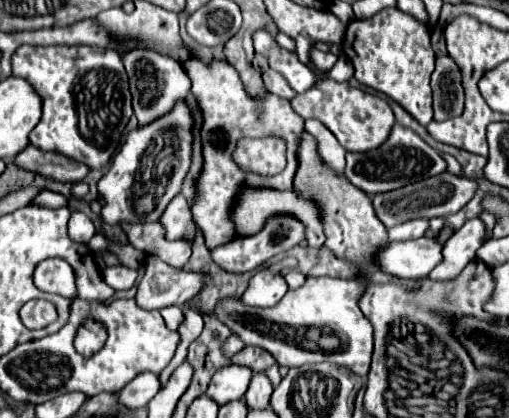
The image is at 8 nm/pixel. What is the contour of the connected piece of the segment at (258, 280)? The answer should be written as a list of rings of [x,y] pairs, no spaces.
[[[259,271],[251,277],[249,287],[241,295],[241,303],[251,307],[271,307],[287,293],[287,283],[281,273]]]

